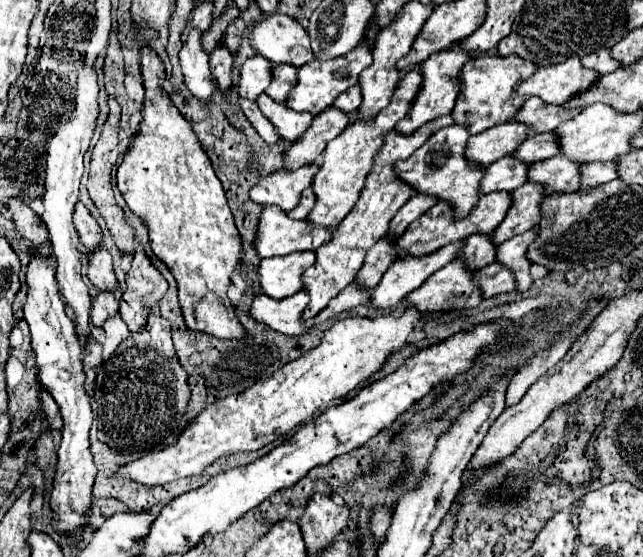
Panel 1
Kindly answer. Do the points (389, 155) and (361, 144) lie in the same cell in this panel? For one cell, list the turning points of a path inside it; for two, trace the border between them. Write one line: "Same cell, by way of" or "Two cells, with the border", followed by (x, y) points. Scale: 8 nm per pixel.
Two cells, with the border (340, 222), (356, 205), (360, 192), (364, 189), (369, 171), (372, 169), (374, 158), (380, 152), (381, 147), (384, 147), (387, 135), (395, 129)

